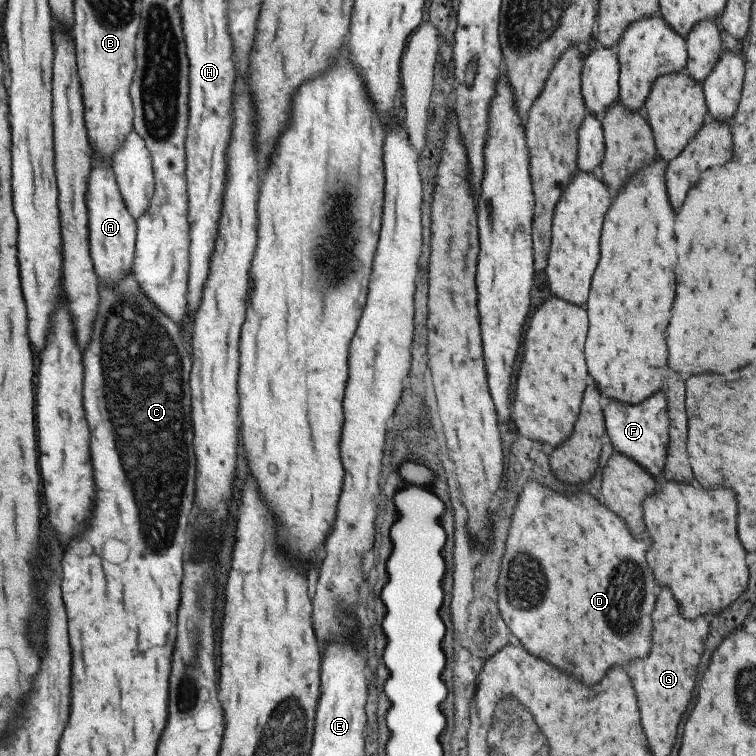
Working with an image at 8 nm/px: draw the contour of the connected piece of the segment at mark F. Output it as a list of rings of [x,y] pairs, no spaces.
[[[657,392],[655,396],[651,395],[648,399],[636,405],[621,404],[617,401],[609,402],[602,415],[604,416],[604,429],[609,442],[612,444],[612,450],[626,456],[633,462],[636,462],[641,468],[644,468],[654,478],[655,484],[657,484],[657,476],[662,473],[668,445],[668,412],[663,394]]]

